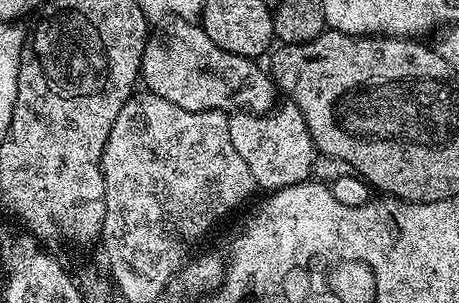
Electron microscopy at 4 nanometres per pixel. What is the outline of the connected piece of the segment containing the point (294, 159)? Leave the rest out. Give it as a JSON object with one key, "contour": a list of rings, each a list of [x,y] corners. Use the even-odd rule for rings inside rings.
{"contour":[[[291,103],[277,104],[266,113],[236,111],[229,116],[230,143],[242,155],[250,175],[264,191],[275,191],[299,181],[309,180],[314,154],[314,137],[309,122],[300,113],[300,108]]]}

